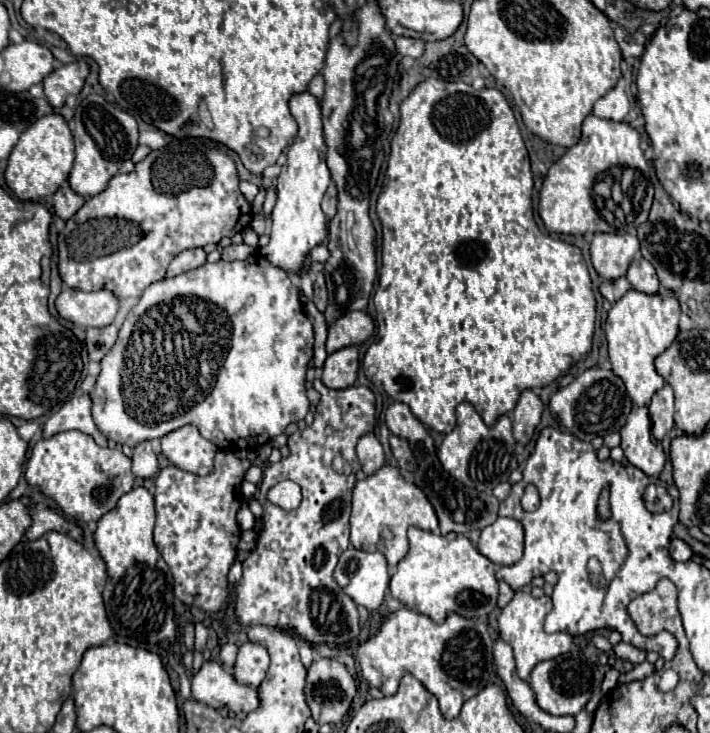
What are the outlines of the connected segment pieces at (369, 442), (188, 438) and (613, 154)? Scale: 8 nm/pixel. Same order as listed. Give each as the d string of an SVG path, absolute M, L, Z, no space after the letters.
M366 434L358 440L356 454L358 454L364 474L368 474L368 476L384 466L384 452L382 452L382 446L374 434Z
M192 424L168 432L166 436L162 436L160 444L162 454L174 466L198 476L206 476L212 472L212 460L218 452L218 446L202 438L198 428L194 428Z
M588 114L582 122L582 136L576 146L568 148L558 162L554 162L542 182L538 214L550 232L584 234L584 232L612 232L610 224L598 214L592 200L592 186L600 172L612 166L630 166L648 172L648 162L640 148L640 134L626 122L612 122Z

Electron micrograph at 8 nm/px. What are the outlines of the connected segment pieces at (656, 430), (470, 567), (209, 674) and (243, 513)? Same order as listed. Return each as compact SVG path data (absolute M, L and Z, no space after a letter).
M666 384L652 396L650 402L650 420L652 420L652 434L656 440L662 440L664 434L674 426L674 390Z
M416 526L408 528L410 550L392 574L390 592L404 606L434 622L442 622L450 612L484 620L496 606L498 580L494 562L486 560L466 534L434 534Z
M204 662L200 672L192 678L192 696L212 708L228 708L232 712L258 710L258 688L234 680L222 664Z
M244 502L244 504L242 504L242 508L238 510L237 521L241 530L246 531L253 529L256 518L254 518L254 514L250 512L250 508L248 508L248 502Z

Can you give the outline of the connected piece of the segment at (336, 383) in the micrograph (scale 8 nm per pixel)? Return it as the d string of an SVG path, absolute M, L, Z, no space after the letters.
M356 346L340 348L332 354L328 354L324 368L322 368L322 382L334 390L348 388L356 380L358 366L360 366L360 362L358 362Z

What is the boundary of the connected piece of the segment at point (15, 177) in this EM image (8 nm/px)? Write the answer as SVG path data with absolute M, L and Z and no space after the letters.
M46 114L20 134L18 144L10 152L4 178L8 188L20 200L46 198L54 194L58 186L68 178L72 162L74 162L74 140L68 124L60 114Z

